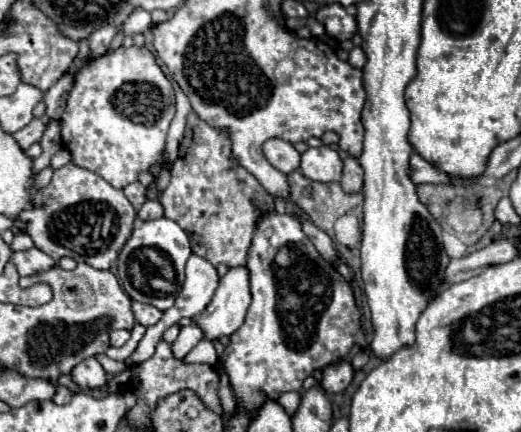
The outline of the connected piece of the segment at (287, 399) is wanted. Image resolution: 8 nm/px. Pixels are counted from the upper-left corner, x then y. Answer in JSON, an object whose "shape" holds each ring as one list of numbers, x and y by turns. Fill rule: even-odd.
{"shape":[[282,393,278,395,278,403,286,409,288,415,292,415,300,403,300,393]]}

